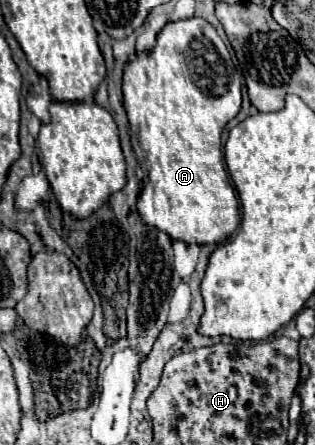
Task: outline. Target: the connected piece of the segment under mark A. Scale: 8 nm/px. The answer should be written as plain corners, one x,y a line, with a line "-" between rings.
201,17
165,25
157,35
155,47
147,55
137,55
127,63
123,105
129,117
131,145
145,173
137,201
141,221
167,233
173,241
195,245
223,243
239,225
239,201
223,165
221,133
241,109
241,79
215,27

